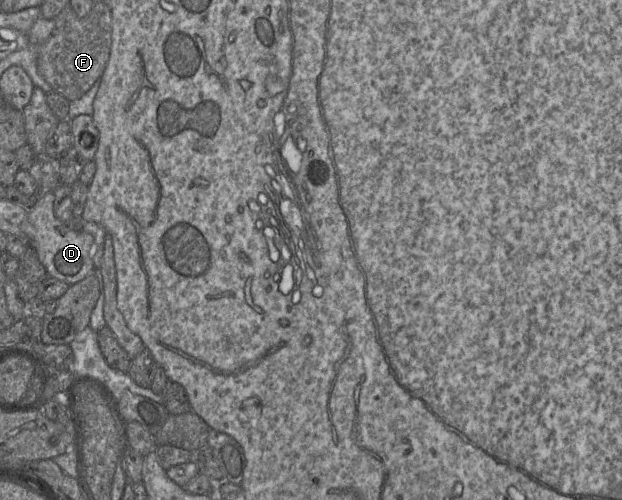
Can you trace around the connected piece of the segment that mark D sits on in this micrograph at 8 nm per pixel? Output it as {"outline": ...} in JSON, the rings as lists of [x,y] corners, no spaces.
{"outline":[[[48,192],[42,198],[33,201],[21,223],[21,231],[36,251],[48,276],[72,285],[89,274],[94,274],[94,238],[89,233],[71,230],[65,223],[58,220],[54,214],[53,204],[53,192]]]}

